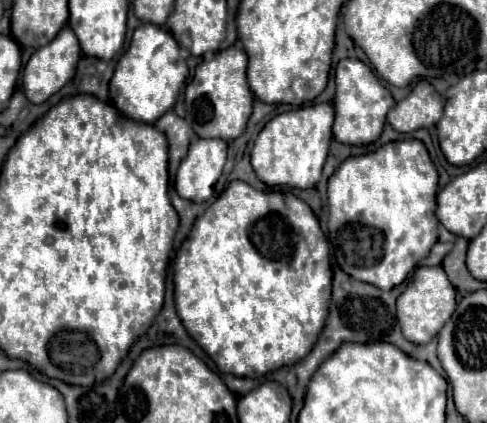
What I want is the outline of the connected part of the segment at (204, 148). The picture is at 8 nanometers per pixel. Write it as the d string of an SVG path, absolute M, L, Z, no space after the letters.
M196 140L176 174L176 192L192 202L206 202L226 164L224 140Z

